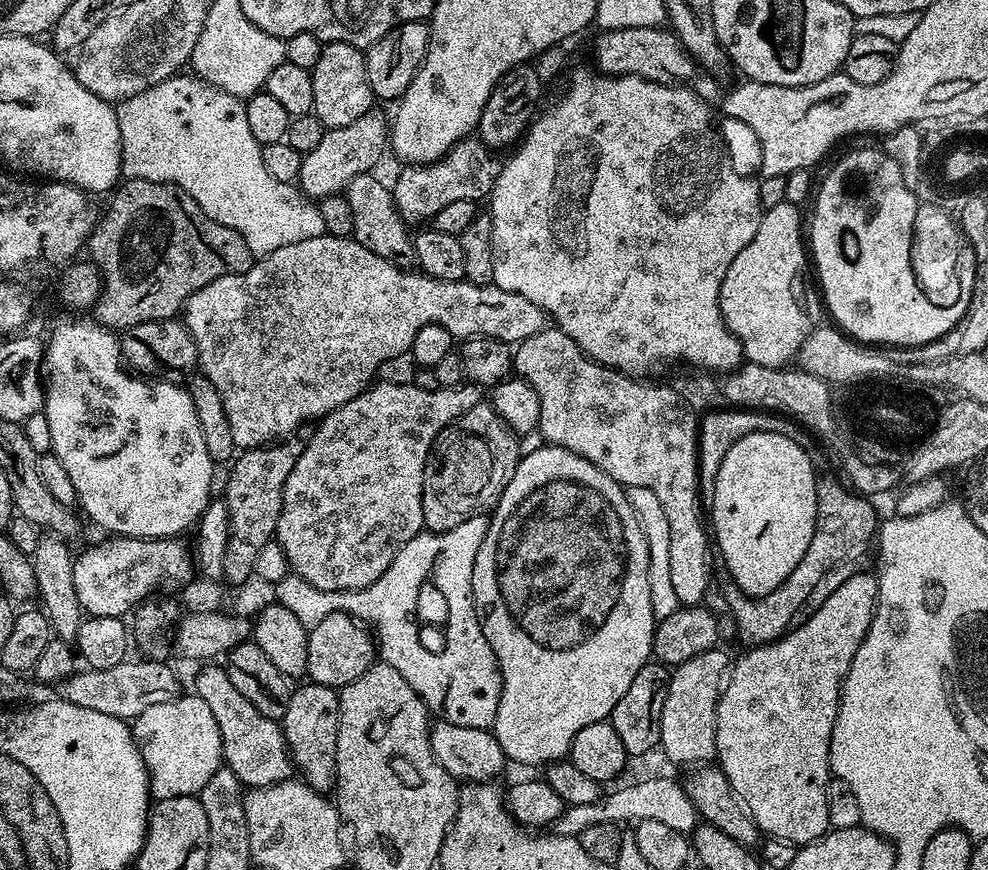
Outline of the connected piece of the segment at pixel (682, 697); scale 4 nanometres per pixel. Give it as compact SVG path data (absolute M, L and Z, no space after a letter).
M723 647L711 648L671 669L662 704L659 747L672 764L704 766L716 760L716 707L730 668Z

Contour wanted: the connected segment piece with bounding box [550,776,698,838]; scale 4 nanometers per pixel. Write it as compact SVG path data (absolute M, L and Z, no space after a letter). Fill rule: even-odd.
M648 776L637 784L628 784L617 792L601 795L598 802L590 802L590 806L565 807L562 815L558 817L555 824L551 825L550 832L553 836L575 836L579 838L582 830L589 826L598 824L623 825L623 820L639 822L642 820L653 820L663 822L672 830L678 830L685 834L695 832L698 823L696 808L690 802L690 798L684 792L684 785L679 779L671 780L668 776Z

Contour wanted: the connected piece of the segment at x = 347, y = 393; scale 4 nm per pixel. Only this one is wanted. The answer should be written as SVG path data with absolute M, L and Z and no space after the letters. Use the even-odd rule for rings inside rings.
M325 234L318 238L306 238L306 242L293 242L291 246L282 246L282 250L274 250L269 256L259 257L252 263L250 270L242 274L226 274L222 278L214 278L214 282L190 294L182 309L182 323L194 338L194 346L198 350L199 371L206 378L210 378L214 390L218 390L222 398L222 406L226 408L226 419L230 422L230 435L234 437L237 449L247 450L263 448L265 444L287 438L297 431L296 427L303 420L319 421L335 408L342 407L346 402L360 395L377 379L377 372L384 362L398 358L411 349L414 334L418 334L422 326L431 324L446 326L446 330L450 330L452 337L460 342L468 340L471 336L485 336L515 346L520 341L542 331L546 327L546 317L541 308L534 306L534 302L522 298L522 294L510 294L506 290L497 288L493 283L470 284L465 279L436 280L433 276L417 274L415 271L405 270L389 260L384 260L353 238Z

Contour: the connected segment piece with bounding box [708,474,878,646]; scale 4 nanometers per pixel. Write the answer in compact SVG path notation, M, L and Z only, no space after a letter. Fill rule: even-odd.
M820 474L816 477L816 529L810 538L810 546L806 554L802 554L802 562L794 566L790 574L792 580L786 578L770 594L748 597L745 592L730 586L723 571L713 571L708 577L708 593L718 599L722 608L716 612L716 620L720 622L720 631L725 637L736 632L744 646L770 644L780 639L793 627L794 614L806 602L811 590L833 569L839 569L843 560L856 556L868 543L873 543L878 532L876 508L871 499L865 498L851 487L839 484L831 474Z

